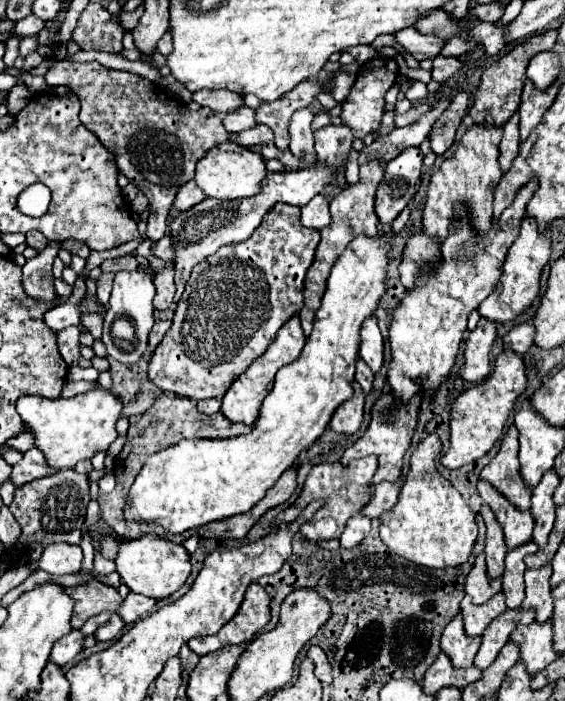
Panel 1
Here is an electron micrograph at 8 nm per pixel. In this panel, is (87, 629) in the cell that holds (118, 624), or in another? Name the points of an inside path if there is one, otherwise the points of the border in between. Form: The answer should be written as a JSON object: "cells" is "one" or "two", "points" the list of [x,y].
{"cells":"two","points":[[94,635],[96,629],[107,623],[112,614]]}

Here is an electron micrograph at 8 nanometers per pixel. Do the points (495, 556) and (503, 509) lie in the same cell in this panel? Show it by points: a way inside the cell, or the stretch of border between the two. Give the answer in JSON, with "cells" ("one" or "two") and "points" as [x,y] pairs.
{"cells":"two","points":[[483,504],[489,506],[494,512],[498,523],[502,526],[509,550]]}

